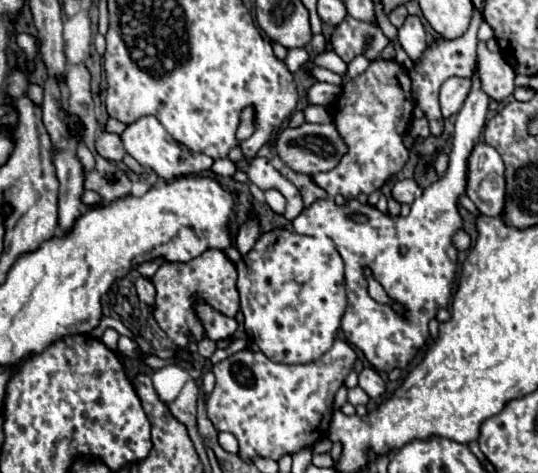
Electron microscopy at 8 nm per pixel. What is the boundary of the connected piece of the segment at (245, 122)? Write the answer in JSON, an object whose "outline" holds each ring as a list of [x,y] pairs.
{"outline":[[[244,108],[240,112],[240,126],[238,126],[238,134],[236,134],[238,140],[246,140],[254,134],[256,130],[256,116],[254,116],[254,110],[252,108]]]}

